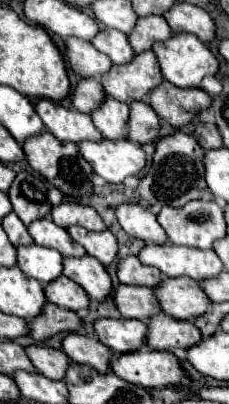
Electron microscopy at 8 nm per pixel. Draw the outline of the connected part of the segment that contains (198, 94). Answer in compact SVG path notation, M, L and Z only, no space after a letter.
M162 82L152 90L150 106L174 128L184 128L200 110L208 110L212 106L212 98L200 88L178 88L170 82Z

